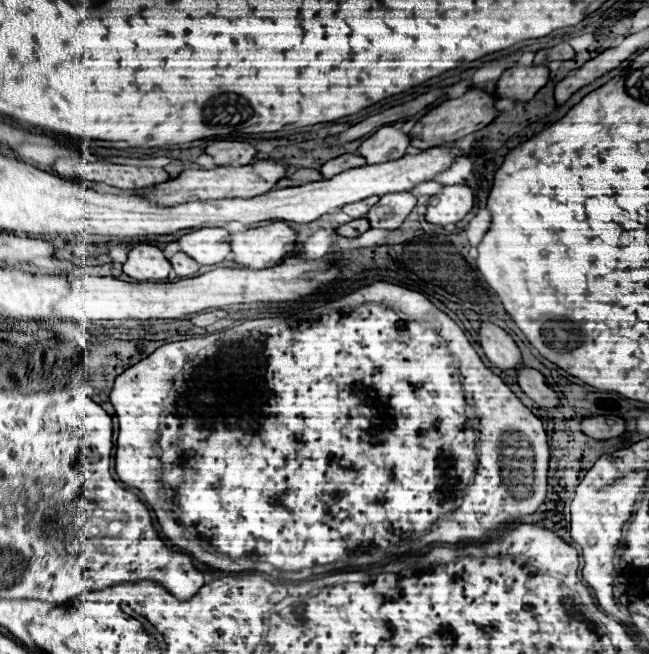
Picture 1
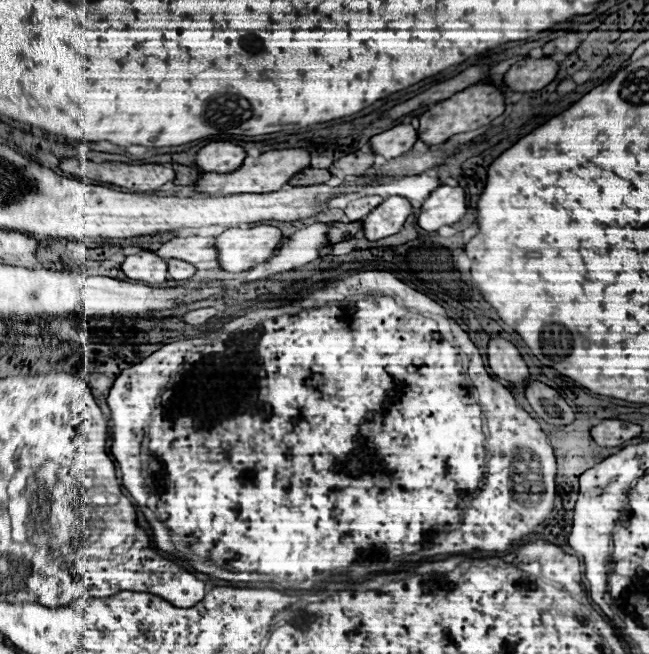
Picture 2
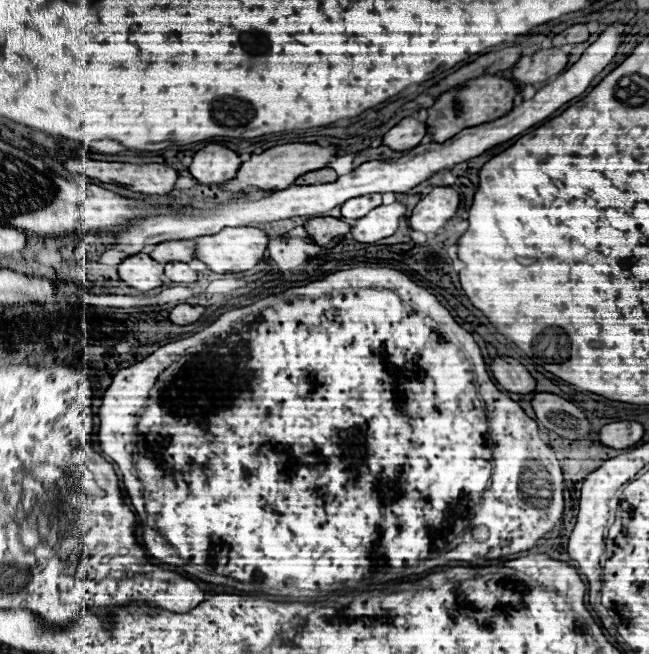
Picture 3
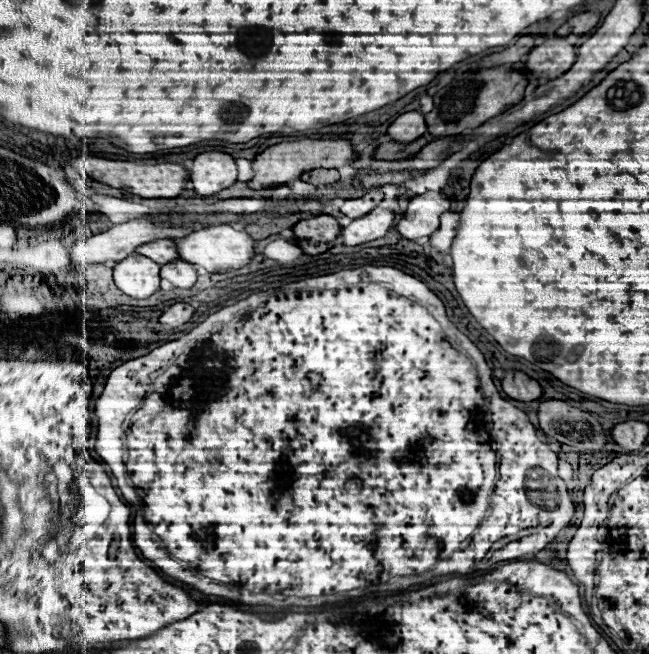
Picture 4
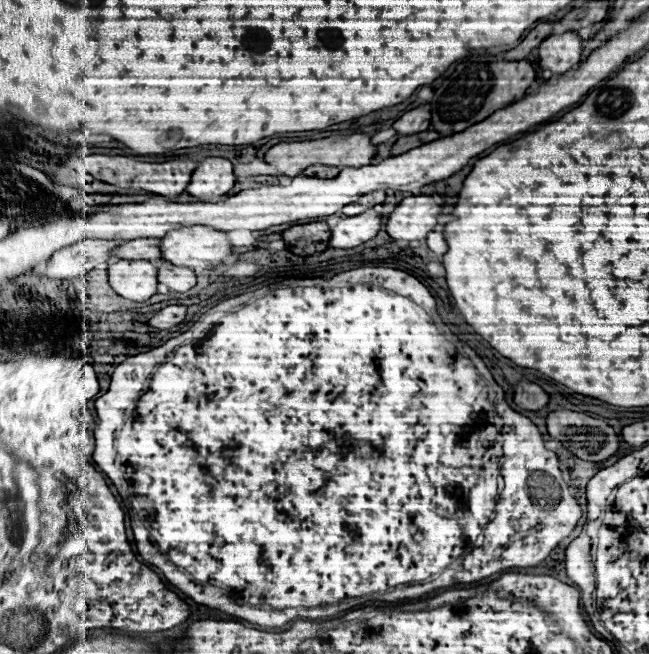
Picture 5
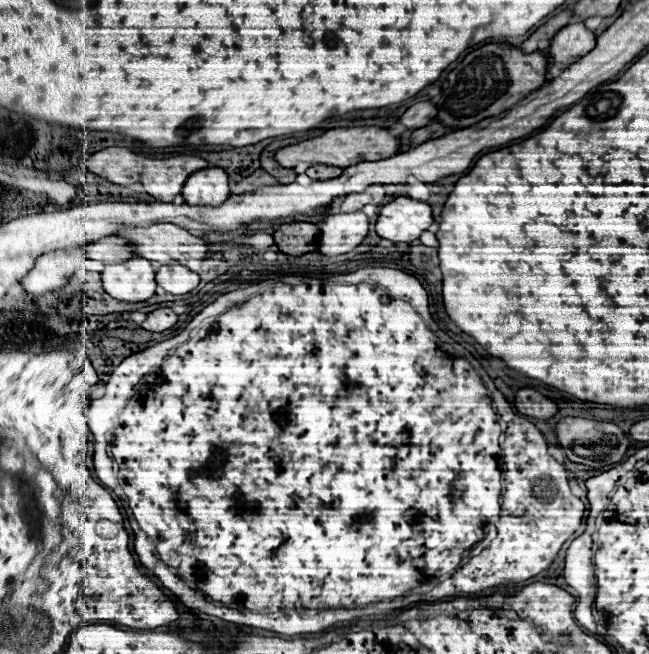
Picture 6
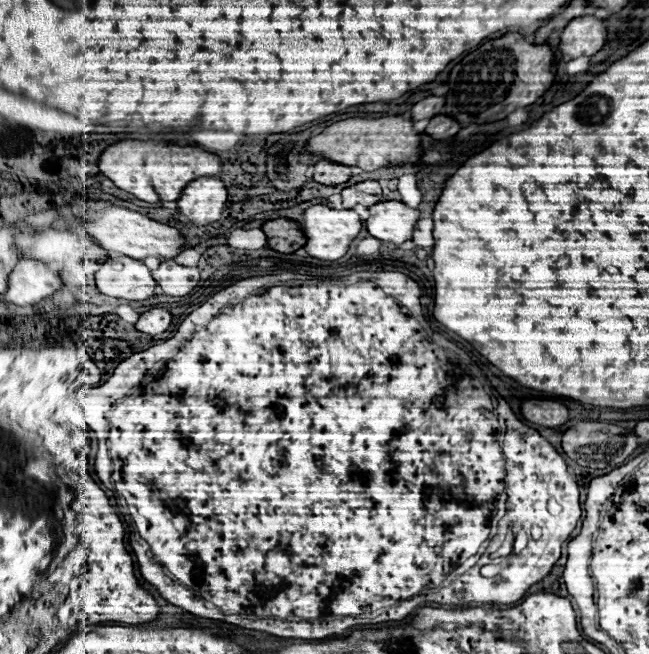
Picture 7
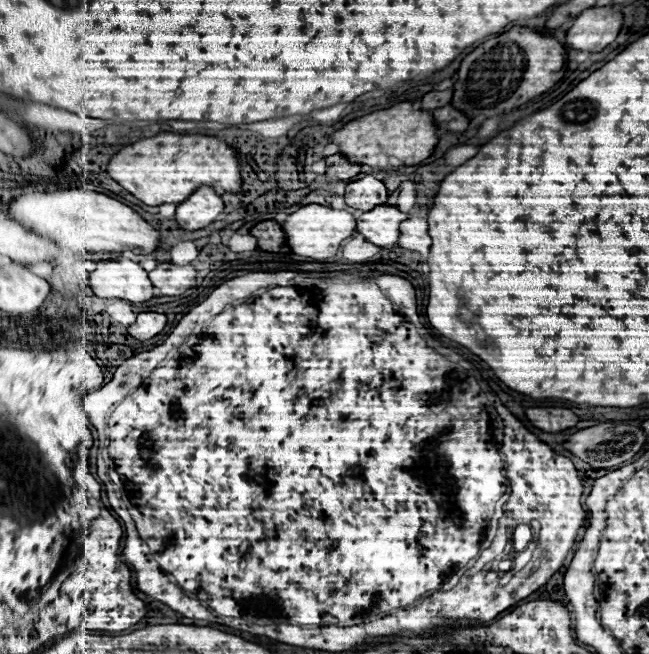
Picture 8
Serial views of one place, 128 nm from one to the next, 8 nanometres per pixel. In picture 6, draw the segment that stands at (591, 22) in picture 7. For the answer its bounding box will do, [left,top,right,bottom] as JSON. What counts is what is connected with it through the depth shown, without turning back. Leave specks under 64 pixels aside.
[550,22,596,66]

